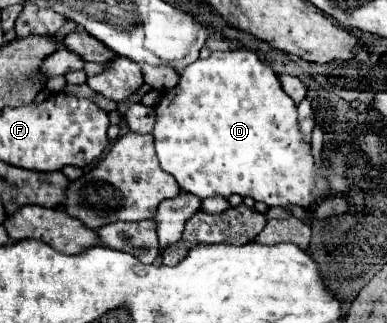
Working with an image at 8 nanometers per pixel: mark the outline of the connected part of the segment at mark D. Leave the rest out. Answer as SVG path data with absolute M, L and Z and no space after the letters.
M238 48L238 50L226 50L226 52L212 52L210 58L202 60L198 58L196 62L188 64L180 76L180 84L176 88L172 88L170 92L166 92L158 104L158 122L154 126L154 138L156 138L156 152L158 152L158 160L164 172L172 174L174 180L178 182L178 186L184 192L196 194L198 198L208 198L208 196L232 196L232 194L240 194L242 198L250 196L256 202L264 202L268 206L300 206L300 208L310 208L314 202L322 202L326 198L332 196L342 196L350 190L350 180L346 178L346 166L342 166L342 158L336 156L328 156L320 162L314 160L312 150L310 150L310 142L304 140L300 126L298 126L298 110L294 100L282 90L278 76L274 74L274 70L270 66L264 66L262 60L258 58L258 54L254 50L248 48Z

